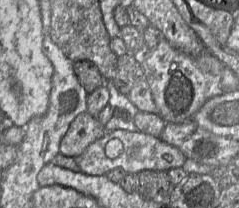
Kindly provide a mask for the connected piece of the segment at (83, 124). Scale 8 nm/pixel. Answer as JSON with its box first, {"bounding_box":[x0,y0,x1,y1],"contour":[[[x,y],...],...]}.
{"bounding_box":[60,112,106,158],"contour":[[[88,112],[79,114],[61,140],[60,154],[76,158],[80,156],[90,144],[106,133],[100,121]]]}

